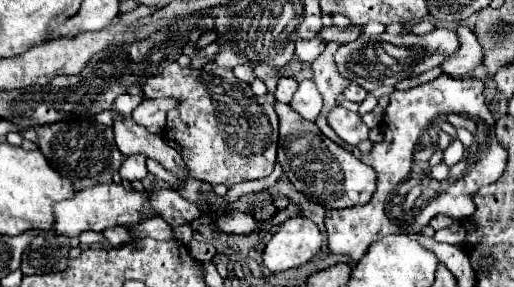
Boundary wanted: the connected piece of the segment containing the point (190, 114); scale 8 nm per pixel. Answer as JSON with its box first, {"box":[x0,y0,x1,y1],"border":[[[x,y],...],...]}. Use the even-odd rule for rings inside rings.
{"box":[142,62,278,186],"border":[[[208,62],[204,70],[168,64],[160,74],[142,84],[146,98],[176,98],[178,106],[168,112],[162,138],[180,152],[188,174],[208,184],[234,186],[244,180],[270,176],[276,162],[278,116],[274,112],[274,94],[256,96],[248,82],[234,76],[230,68]]]}

